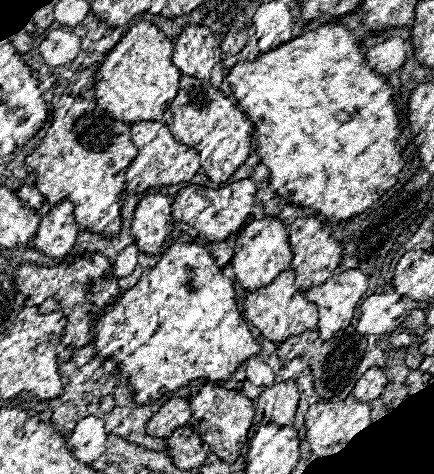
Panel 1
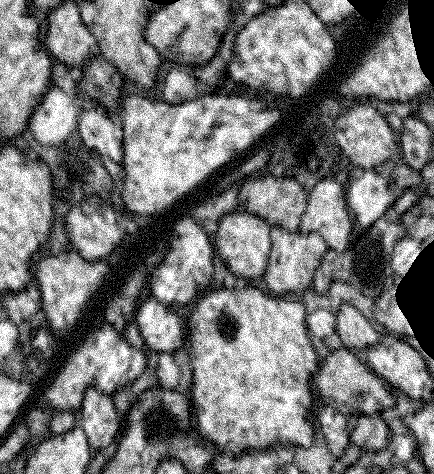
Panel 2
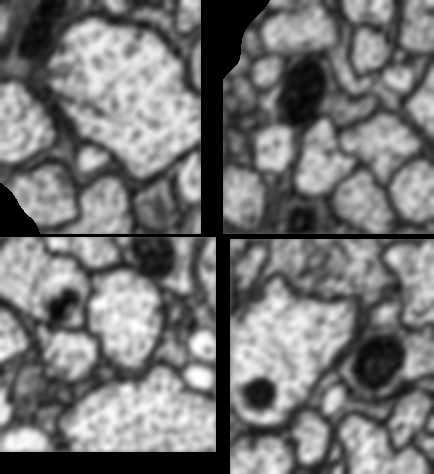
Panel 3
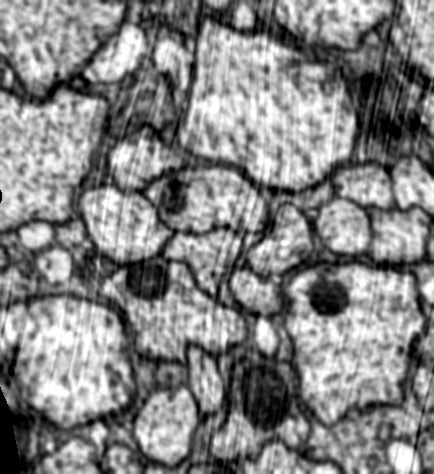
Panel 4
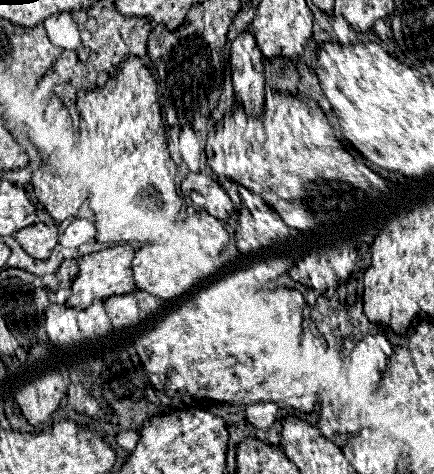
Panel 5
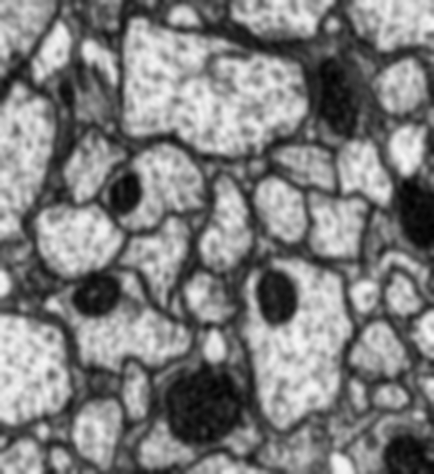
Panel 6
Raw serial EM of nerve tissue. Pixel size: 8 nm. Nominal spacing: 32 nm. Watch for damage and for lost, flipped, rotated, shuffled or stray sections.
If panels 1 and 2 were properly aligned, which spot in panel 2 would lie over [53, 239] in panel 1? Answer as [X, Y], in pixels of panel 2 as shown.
[101, 428]

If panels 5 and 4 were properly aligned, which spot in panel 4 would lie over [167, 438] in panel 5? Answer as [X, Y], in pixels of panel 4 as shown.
[333, 24]

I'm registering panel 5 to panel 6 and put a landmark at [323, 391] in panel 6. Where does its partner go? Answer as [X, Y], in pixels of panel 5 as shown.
[96, 116]

